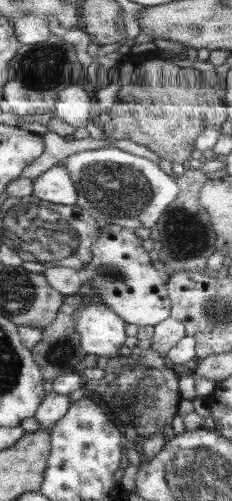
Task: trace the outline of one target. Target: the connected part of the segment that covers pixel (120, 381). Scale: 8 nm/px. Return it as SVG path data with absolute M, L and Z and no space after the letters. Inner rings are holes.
M137 345L131 348L131 353L124 357L105 358L95 355L85 355L83 360L76 366L83 366L81 370L75 368L75 372L81 375L84 368L99 368L103 370L105 376L102 378L102 384L109 384L113 389L113 394L93 394L87 398L99 400L99 406L105 404L106 413L111 412L109 416L111 422L119 425L119 429L125 430L127 426L135 429L136 435L141 438L155 434L162 434L165 441L172 440L173 432L171 432L171 420L177 414L177 404L179 404L179 390L177 390L177 382L179 382L179 374L175 374L165 360L157 354L153 349L141 349ZM121 416L129 416L133 420L119 420Z

